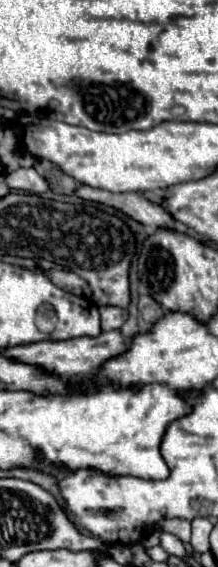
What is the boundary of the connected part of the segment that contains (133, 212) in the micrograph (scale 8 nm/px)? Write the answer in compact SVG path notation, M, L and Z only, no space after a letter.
M79 186L77 188L77 196L83 200L91 200L91 202L99 202L111 208L121 210L125 216L151 226L151 230L157 228L173 228L173 218L163 210L163 206L159 204L151 204L147 202L143 196L139 196L137 192L127 192L127 194L113 194L107 190L97 190L91 186Z

